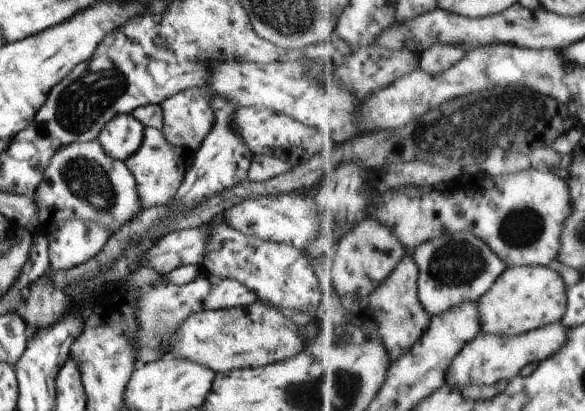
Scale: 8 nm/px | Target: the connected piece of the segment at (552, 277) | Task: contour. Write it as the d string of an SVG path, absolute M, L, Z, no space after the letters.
M551 266L509 268L478 302L484 333L510 337L562 322L568 314L568 287Z

